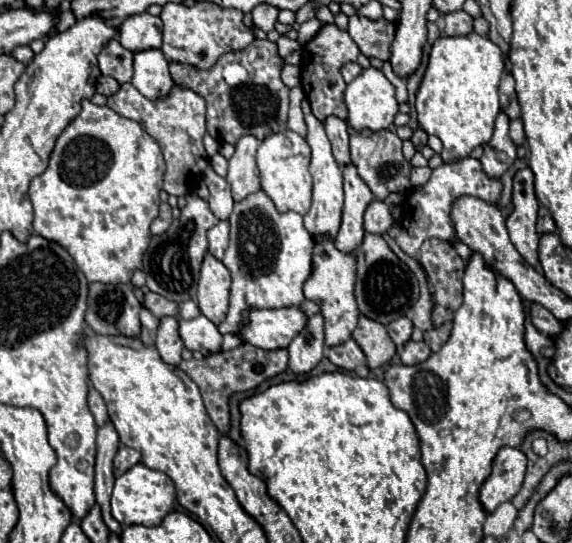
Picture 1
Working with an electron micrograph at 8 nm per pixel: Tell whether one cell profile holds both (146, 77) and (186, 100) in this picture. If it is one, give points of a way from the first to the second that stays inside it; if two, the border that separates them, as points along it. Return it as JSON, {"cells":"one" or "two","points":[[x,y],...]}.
{"cells":"two","points":[[131,82],[142,95],[151,100],[166,97],[175,84]]}

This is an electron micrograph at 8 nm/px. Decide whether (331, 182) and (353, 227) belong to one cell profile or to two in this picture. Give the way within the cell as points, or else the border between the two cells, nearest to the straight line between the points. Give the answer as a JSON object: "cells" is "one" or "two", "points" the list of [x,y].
{"cells":"two","points":[[335,238],[335,236],[338,234],[341,225],[342,209],[345,201],[345,195],[343,190],[343,166]]}

